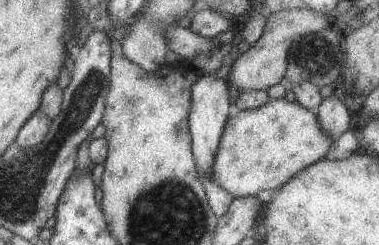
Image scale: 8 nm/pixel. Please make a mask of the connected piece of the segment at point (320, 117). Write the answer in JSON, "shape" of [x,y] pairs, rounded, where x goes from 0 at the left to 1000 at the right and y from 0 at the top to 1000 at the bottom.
{"shape":[[[881,388],[847,412],[831,473],[836,498],[842,498],[842,522],[850,522],[873,571],[884,571],[894,555],[921,563],[916,522],[921,522],[921,498],[926,498],[926,465]]]}

